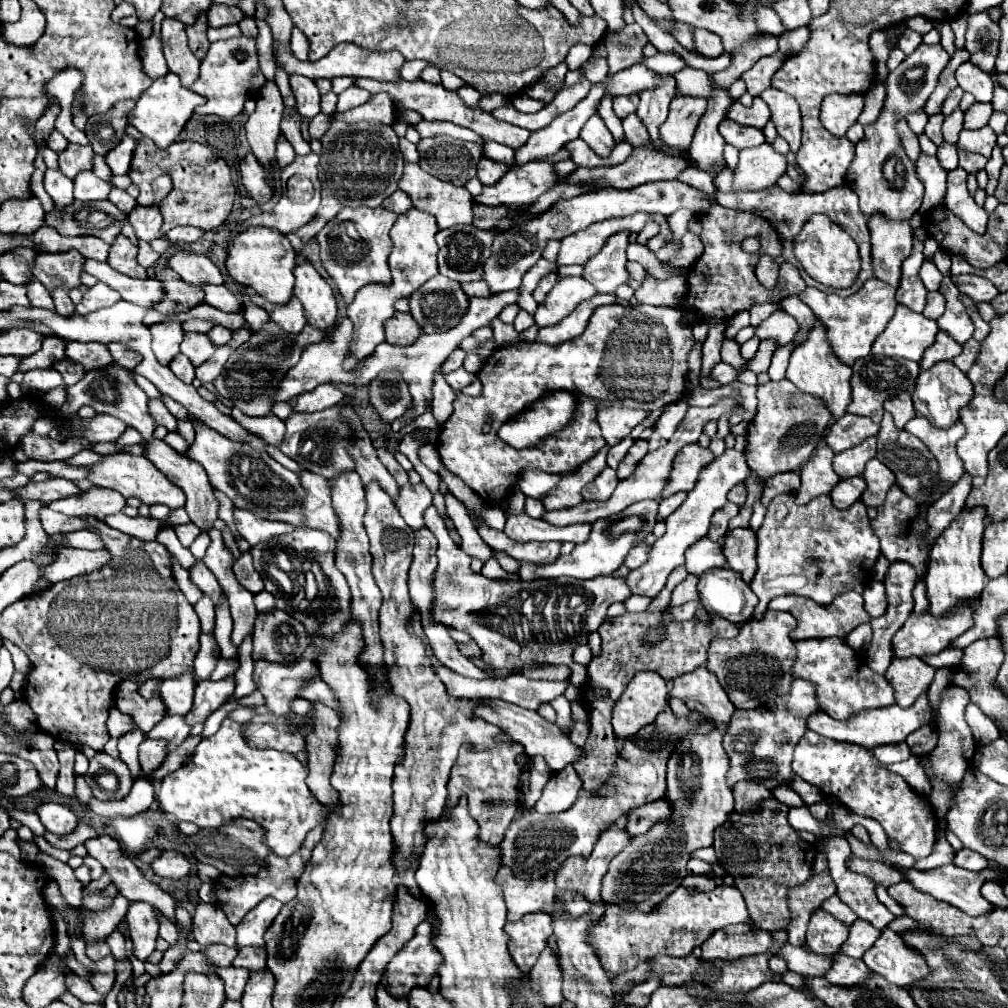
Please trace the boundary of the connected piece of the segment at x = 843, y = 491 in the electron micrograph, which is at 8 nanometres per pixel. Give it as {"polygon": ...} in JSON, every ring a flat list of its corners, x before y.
{"polygon":[[851,477,851,479,841,479,833,491,831,491,831,501,837,509,847,509,855,501,861,499,861,493,865,489,865,479,863,477]]}

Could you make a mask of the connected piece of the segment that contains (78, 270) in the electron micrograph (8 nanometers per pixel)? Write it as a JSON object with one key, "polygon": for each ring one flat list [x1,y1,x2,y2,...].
{"polygon":[[79,251,69,253,39,253,35,259,33,275,49,291,53,289,75,289,81,285,85,257]]}

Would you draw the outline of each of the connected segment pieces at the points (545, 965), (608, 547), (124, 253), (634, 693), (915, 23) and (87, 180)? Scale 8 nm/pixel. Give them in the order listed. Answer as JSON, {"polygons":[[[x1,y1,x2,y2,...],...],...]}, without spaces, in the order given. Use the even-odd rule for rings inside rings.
{"polygons":[[[549,945,543,949,535,967,531,969,531,977,533,977,535,993,539,993,543,997,545,1007,551,1007,555,1003,563,1001,563,995,561,995,563,981,561,981,561,971,559,971,555,949,551,949]],[[639,501,635,505,629,505,623,513,619,515,611,515,607,519,599,519,593,523,593,531,589,535,589,541,575,545,571,555,561,555,553,565,545,565,545,567,535,567,529,563,523,563,519,569,519,575,523,581,533,581,533,579,543,579,543,577,573,577,573,579,593,579,599,575,611,575,615,569,619,569,627,557,627,553,639,545,639,541,643,541,651,531,653,525,657,523,657,501],[629,517,639,517,639,527,637,529,627,529,625,523]],[[117,237,117,241,111,245,109,251,109,259,107,263,117,269,119,273,127,275,127,277,135,277,135,279,147,279,147,271,137,263,137,247,125,237]],[[641,671,627,685,613,709,613,729,619,739,635,735,667,709,667,681,655,671]],[[911,17,911,19,907,21,907,27,913,29,913,31,919,31,921,35,925,35,927,31,933,29,933,23,931,23,929,19,925,19,925,17]],[[93,171,79,173,73,183,77,201,105,201,111,191,111,185,101,181]]]}

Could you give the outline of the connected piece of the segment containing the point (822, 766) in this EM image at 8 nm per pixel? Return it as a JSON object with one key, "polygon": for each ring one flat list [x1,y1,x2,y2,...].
{"polygon":[[807,731,799,745,795,747,795,757,791,763,793,773,803,777,807,783,821,789,829,799,837,799,841,805,851,809,861,817,871,817,881,823,887,837,899,845,901,851,923,859,933,851,937,819,929,801,915,793,903,777,889,777,885,769,877,767,875,757,869,749,863,749,853,743,841,743,827,737,821,737,813,731]]}

